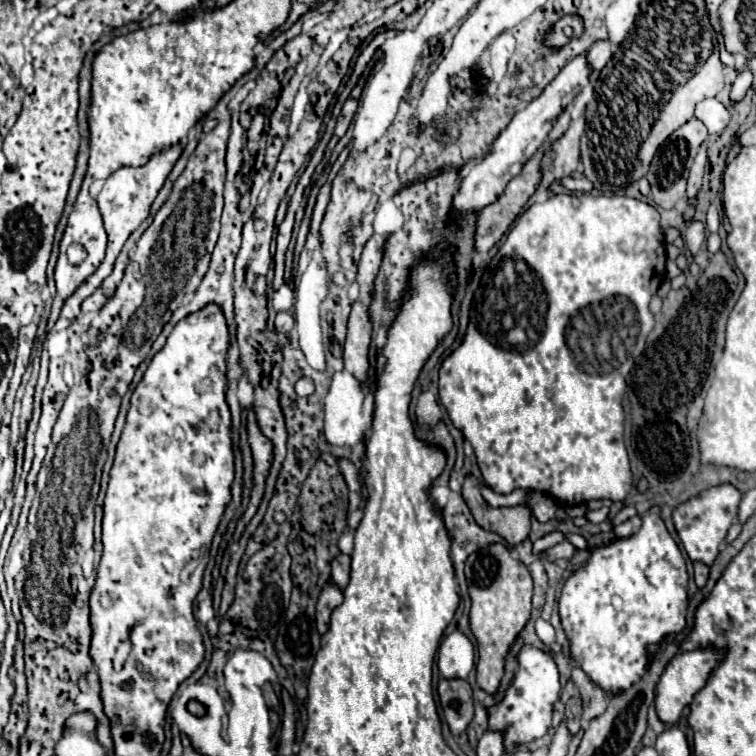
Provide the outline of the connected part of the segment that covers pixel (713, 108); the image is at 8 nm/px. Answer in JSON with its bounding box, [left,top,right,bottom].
[696,98,730,134]

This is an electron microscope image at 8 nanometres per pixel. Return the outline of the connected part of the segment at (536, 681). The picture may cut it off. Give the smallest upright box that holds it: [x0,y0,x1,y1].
[490,646,560,750]

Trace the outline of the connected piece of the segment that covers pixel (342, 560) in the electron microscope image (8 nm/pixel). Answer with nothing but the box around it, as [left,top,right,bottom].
[332,554,350,588]

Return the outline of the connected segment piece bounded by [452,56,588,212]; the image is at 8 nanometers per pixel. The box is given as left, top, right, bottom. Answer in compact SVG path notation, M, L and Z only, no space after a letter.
M580 56L576 60L572 60L570 64L566 64L562 68L562 72L544 88L544 92L534 98L522 112L514 114L512 122L506 126L506 130L500 132L500 136L494 140L492 148L488 150L488 154L476 162L474 166L470 166L470 170L464 174L462 184L460 184L460 192L456 194L452 206L456 212L468 212L468 210L482 210L484 206L488 206L488 202L494 202L504 186L516 176L520 174L524 162L528 158L532 158L532 154L540 148L540 144L544 142L544 138L548 136L548 132L552 130L556 118L562 114L562 110L566 108L566 104L572 102L572 98L588 84L588 66L586 66L586 56Z

